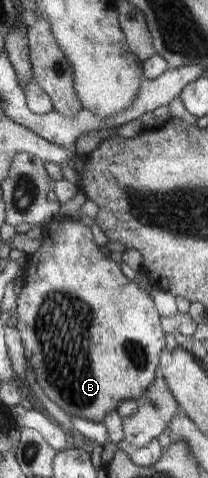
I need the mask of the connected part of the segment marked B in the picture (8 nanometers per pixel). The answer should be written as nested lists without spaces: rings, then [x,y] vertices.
[[[59,216],[50,219],[44,224],[41,230],[39,248],[33,254],[27,254],[23,267],[22,287],[19,294],[16,295],[16,329],[22,344],[22,351],[26,366],[33,370],[37,386],[43,390],[43,394],[59,406],[68,416],[78,416],[93,422],[103,422],[103,417],[107,412],[116,410],[117,406],[125,400],[140,401],[145,389],[153,382],[158,375],[156,367],[158,366],[158,356],[164,348],[162,326],[160,325],[160,314],[155,308],[154,302],[149,298],[145,290],[140,289],[137,282],[130,281],[119,270],[119,265],[110,260],[101,252],[101,248],[93,241],[93,236],[89,227],[79,221],[61,218]]]

